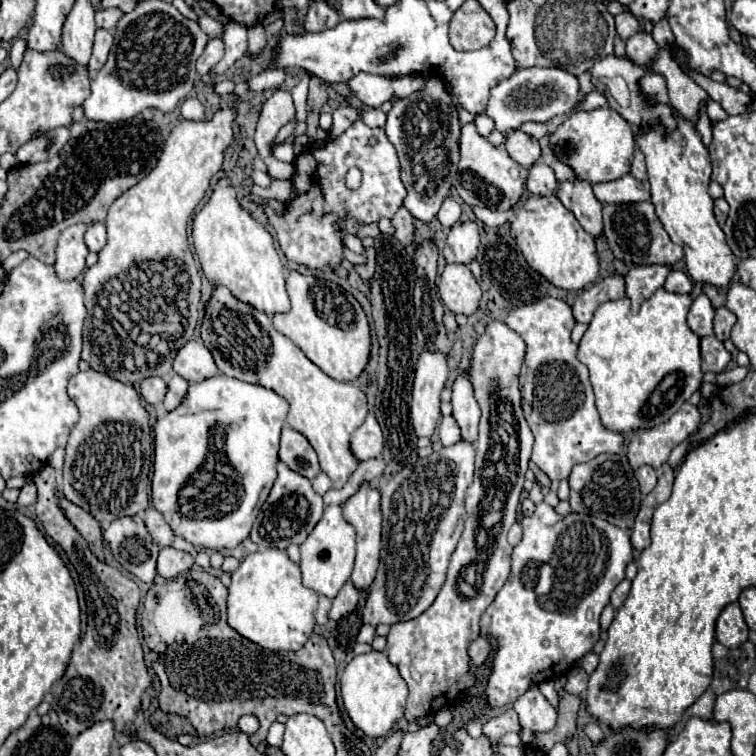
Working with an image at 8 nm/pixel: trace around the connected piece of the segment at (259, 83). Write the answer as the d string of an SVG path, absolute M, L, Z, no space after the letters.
M269 68L266 71L262 71L260 75L252 77L252 79L248 81L248 85L250 85L252 91L274 90L279 88L285 79L286 71L284 71L284 69Z

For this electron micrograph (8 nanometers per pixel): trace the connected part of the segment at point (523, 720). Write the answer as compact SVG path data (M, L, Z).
M538 687L528 689L516 703L516 713L520 715L520 741L524 747L538 747L536 735L550 731L556 725L556 709L546 701Z

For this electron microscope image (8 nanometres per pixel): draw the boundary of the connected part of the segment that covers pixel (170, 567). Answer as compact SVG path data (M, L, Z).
M164 547L158 555L158 573L164 579L178 577L194 565L194 557L186 551L178 551L174 547Z

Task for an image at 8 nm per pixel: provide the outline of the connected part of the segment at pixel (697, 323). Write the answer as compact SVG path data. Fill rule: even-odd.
M702 293L694 299L690 311L688 311L688 327L698 335L712 335L712 321L714 321L714 309L710 305L710 299Z

